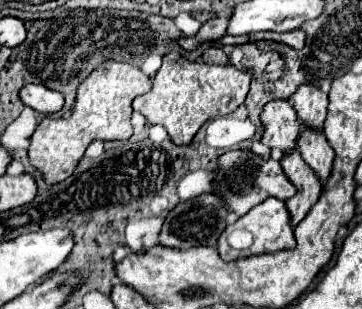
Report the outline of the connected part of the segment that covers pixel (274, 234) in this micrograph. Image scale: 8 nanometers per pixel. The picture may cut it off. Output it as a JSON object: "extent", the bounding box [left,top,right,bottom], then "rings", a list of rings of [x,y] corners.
{"extent":[217,198,295,260],"rings":[[[269,198],[263,204],[259,204],[253,210],[249,210],[245,216],[241,216],[237,222],[229,224],[223,230],[223,236],[219,236],[217,248],[219,248],[219,254],[221,254],[223,260],[237,260],[237,258],[245,258],[245,256],[271,254],[275,250],[295,248],[291,216],[287,212],[285,202]]]}

